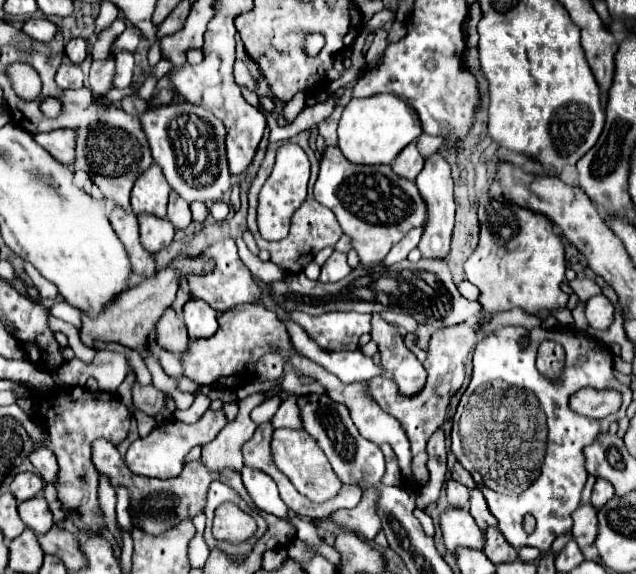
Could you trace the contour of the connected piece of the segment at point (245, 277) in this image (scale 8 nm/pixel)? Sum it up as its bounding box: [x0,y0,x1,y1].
[187,239,261,313]

